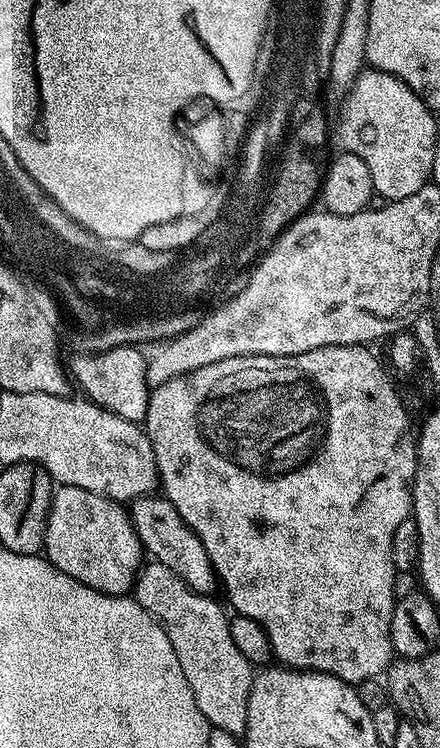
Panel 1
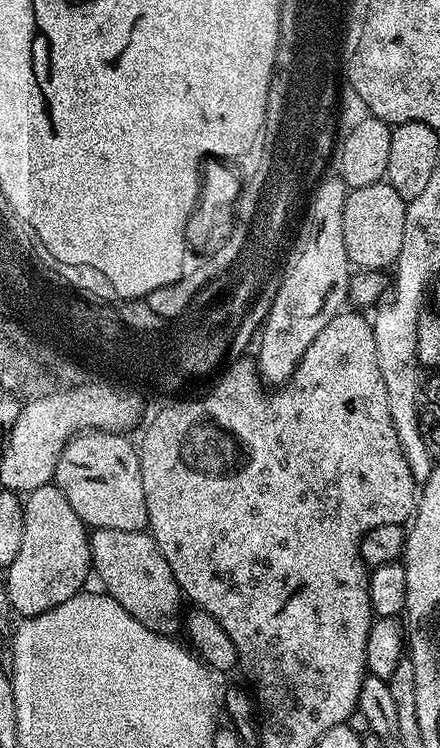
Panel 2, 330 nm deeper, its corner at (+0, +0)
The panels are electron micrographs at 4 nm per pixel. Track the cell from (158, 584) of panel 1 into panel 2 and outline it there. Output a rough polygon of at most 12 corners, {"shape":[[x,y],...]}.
{"shape":[[97,528],[92,570],[147,629],[179,629],[182,593],[147,531]]}

